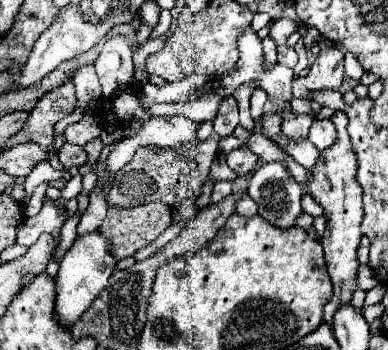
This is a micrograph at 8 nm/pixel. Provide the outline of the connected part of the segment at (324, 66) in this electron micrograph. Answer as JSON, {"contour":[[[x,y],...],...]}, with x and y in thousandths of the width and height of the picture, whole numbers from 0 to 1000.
{"contour":[[[851,123],[825,140],[799,209],[758,226],[758,277],[789,277],[794,260],[814,254],[871,254],[887,220],[887,146]]]}

